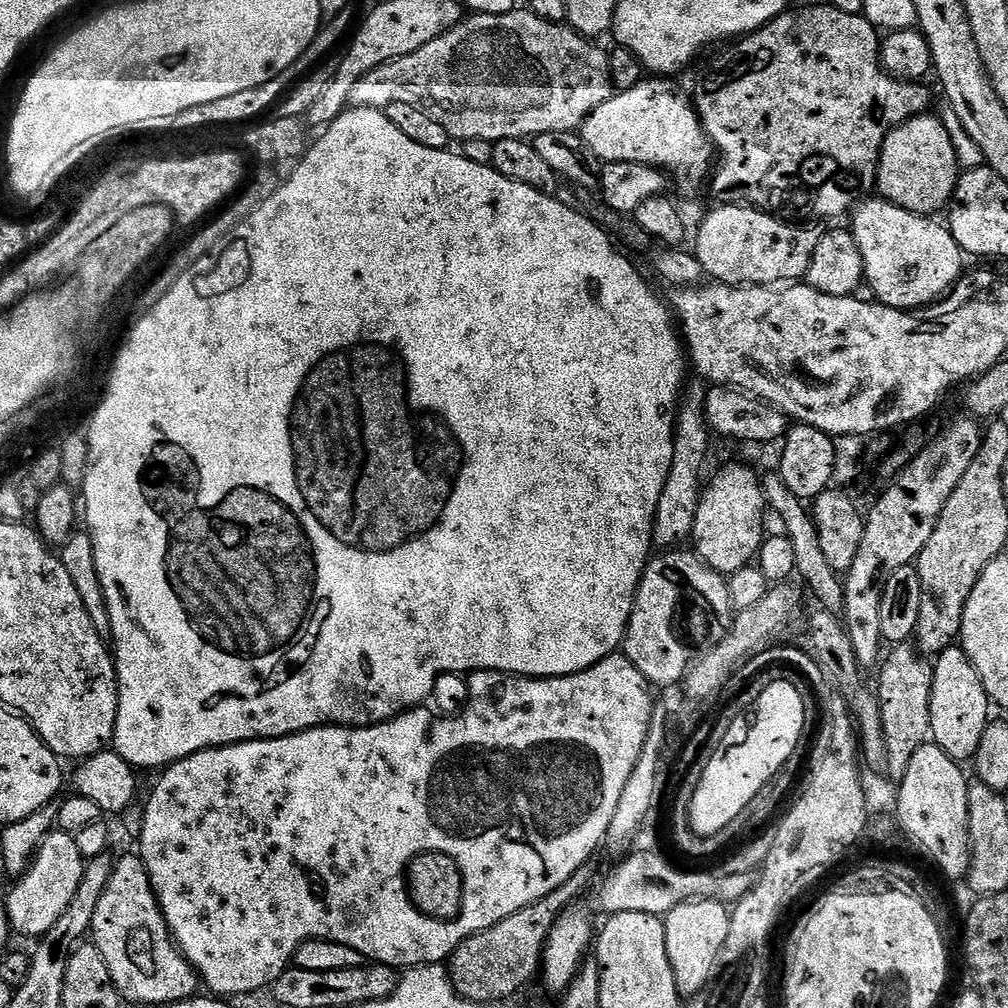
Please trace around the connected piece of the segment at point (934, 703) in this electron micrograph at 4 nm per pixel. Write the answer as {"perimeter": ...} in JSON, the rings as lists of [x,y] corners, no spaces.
{"perimeter":[[[949,646],[936,657],[932,693],[929,696],[930,734],[933,734],[933,741],[951,759],[964,764],[976,755],[981,738],[990,723],[992,702],[985,690],[983,677],[970,662],[963,648]]]}

